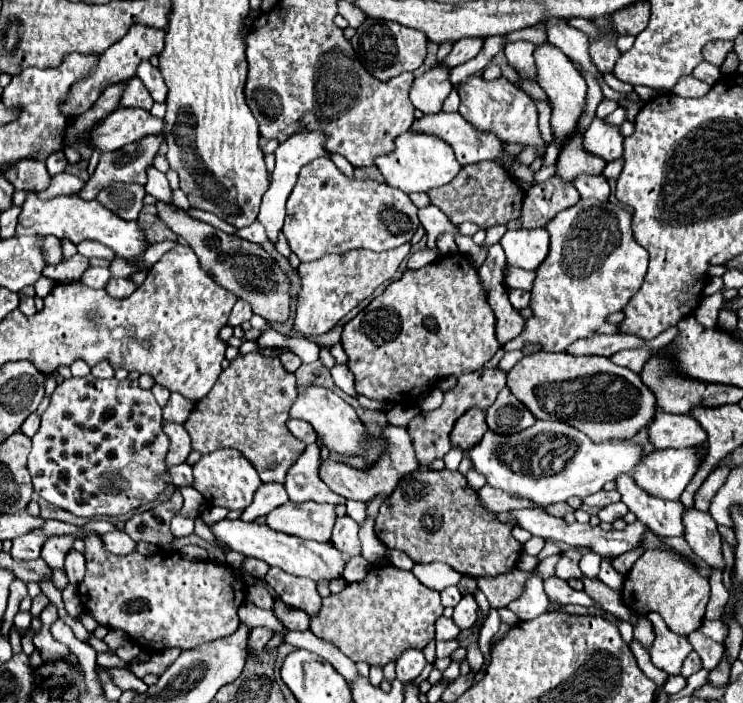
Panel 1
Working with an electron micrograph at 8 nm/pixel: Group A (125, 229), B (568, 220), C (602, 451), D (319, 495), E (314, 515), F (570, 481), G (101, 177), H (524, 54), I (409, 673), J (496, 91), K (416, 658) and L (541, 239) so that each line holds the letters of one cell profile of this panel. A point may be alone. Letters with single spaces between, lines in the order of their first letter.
A
B
C F
D
E
G
H
I K
J
L

